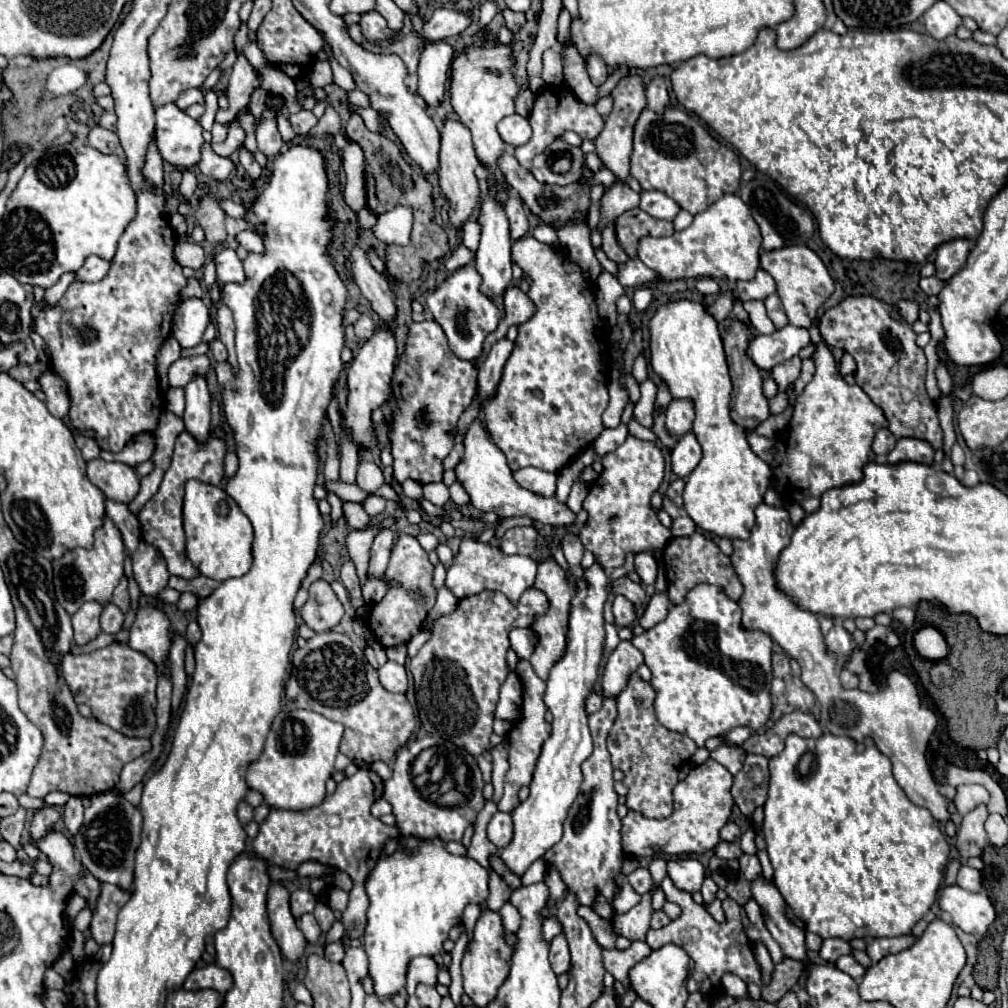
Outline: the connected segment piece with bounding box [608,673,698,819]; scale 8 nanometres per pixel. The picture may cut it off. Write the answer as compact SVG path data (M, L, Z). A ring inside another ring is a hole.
M632 673L626 689L618 695L618 717L608 735L608 751L612 755L612 767L624 773L624 785L628 787L626 807L642 813L650 819L664 819L672 813L672 789L678 783L678 771L696 753L696 743L680 733L672 733L662 727L654 715L654 687Z

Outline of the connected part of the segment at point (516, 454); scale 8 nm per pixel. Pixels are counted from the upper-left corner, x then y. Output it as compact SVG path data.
M524 235L512 243L512 261L520 265L524 277L530 281L526 295L532 299L536 313L518 327L514 351L504 365L502 379L494 395L482 407L484 425L496 447L506 455L512 471L530 465L558 475L572 459L588 449L604 429L602 413L608 407L606 371L610 365L610 327L598 315L592 283L582 275L582 269L568 259L566 251L540 243L532 235Z

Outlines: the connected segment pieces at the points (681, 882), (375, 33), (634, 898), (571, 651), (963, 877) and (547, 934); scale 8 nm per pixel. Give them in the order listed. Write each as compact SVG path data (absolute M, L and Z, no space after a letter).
M686 859L686 861L668 861L668 875L672 877L674 885L678 889L684 889L688 893L700 891L702 879L704 879L704 867L696 859Z
M378 11L364 13L360 19L360 29L362 35L368 41L380 41L380 39L392 39L392 31L386 25L386 19Z
M620 873L616 879L614 879L614 885L618 887L614 899L612 899L612 909L616 915L622 915L626 911L630 911L632 907L636 907L640 903L640 895L630 887L628 883L628 877L624 873Z
M594 563L590 569L584 571L584 579L588 581L588 587L578 589L572 599L566 653L552 667L550 679L546 683L544 703L554 715L552 733L542 745L534 779L530 783L530 797L512 811L514 839L510 841L508 847L498 851L502 861L510 867L510 871L514 871L520 877L530 867L530 863L540 859L552 845L560 841L562 823L582 783L580 765L590 757L590 751L592 751L592 737L588 729L588 715L584 711L584 701L590 695L590 689L598 677L598 663L604 647L602 611L608 599L608 589L606 589L608 575L598 563Z
M962 865L960 871L958 871L958 879L956 883L968 891L974 891L978 893L982 889L982 881L980 881L980 871L970 867L970 865Z
M548 917L548 919L544 919L542 921L542 939L546 939L546 941L550 941L552 937L556 937L558 933L562 931L562 927L560 927L560 923L558 923L558 919L556 917Z

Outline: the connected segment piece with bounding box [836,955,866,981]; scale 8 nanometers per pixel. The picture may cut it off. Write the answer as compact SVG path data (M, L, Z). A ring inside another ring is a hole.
M844 955L844 957L840 957L840 959L836 961L836 967L838 967L840 971L848 973L854 981L860 981L862 975L864 975L864 971L866 971L866 969L852 957L852 955Z

